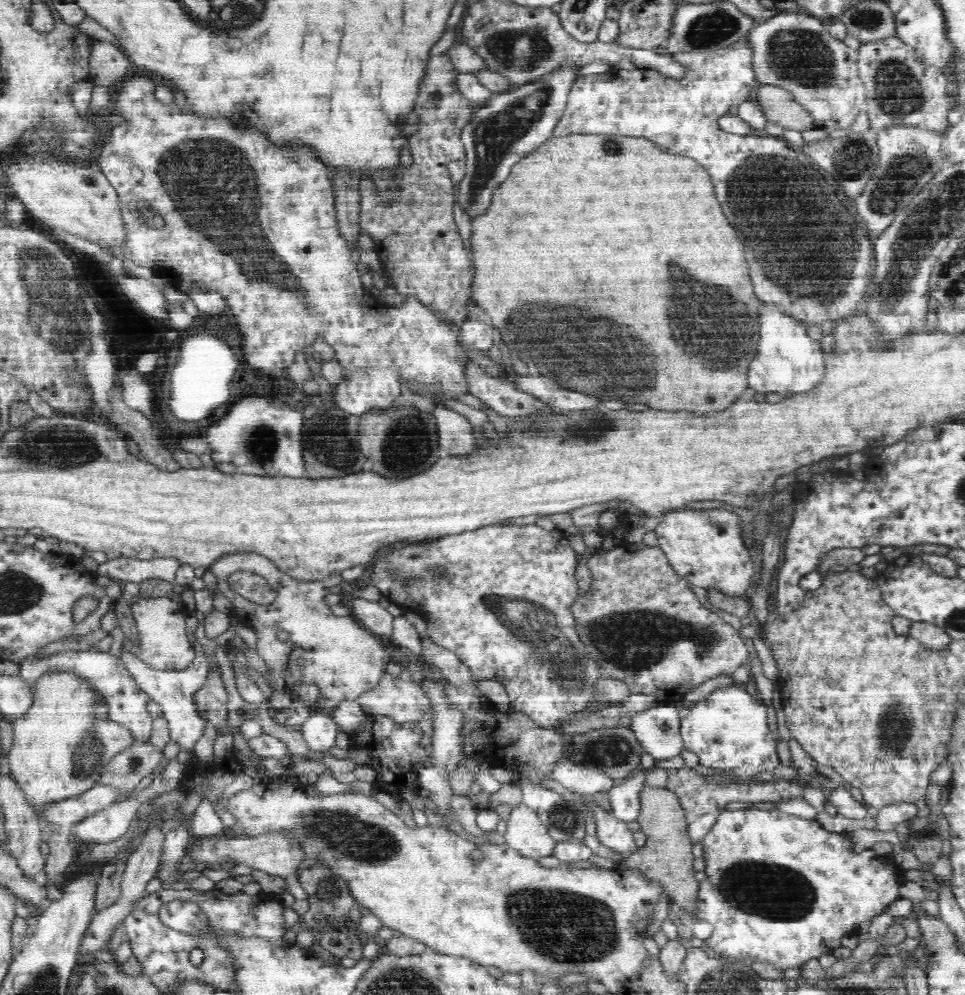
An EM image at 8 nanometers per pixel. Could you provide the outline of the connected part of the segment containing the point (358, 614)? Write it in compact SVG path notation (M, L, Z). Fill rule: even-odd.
M356 599L351 604L352 616L360 621L362 627L378 636L393 638L395 617L388 610L382 608L379 602Z

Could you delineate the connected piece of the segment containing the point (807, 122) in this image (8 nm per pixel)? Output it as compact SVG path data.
M762 84L756 89L756 99L768 121L798 132L817 128L816 120L801 102L798 102L796 98L795 100L780 98L778 92L780 88L776 85Z

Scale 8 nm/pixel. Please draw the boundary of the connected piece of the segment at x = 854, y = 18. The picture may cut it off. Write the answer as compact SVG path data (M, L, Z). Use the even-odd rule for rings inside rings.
M860 1L845 10L837 20L842 21L848 35L862 45L898 37L897 20L884 1Z

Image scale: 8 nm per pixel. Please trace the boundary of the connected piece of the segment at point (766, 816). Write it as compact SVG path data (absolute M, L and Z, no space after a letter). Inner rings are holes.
M762 805L747 807L745 810L726 810L717 811L718 818L709 834L703 839L705 869L708 876L702 884L702 890L698 893L698 912L697 921L703 920L712 926L710 938L705 940L705 947L717 955L726 957L746 958L752 961L768 961L780 968L790 968L801 966L812 959L832 953L842 944L844 936L855 935L858 933L860 922L870 921L876 915L882 913L885 905L898 899L900 884L903 881L902 872L894 863L892 858L879 856L873 849L864 850L860 854L854 852L854 844L849 840L847 834L836 834L828 832L818 821L809 820L780 811L764 810Z

